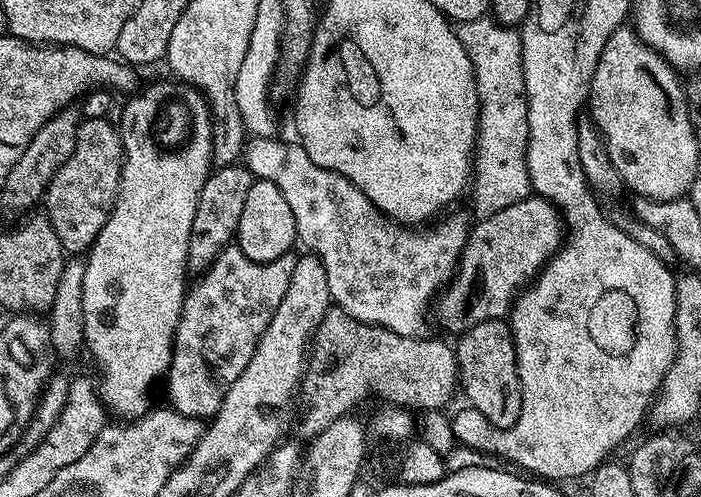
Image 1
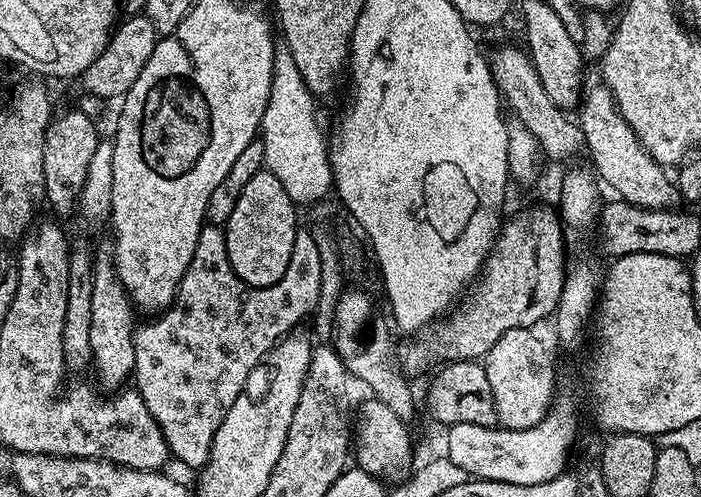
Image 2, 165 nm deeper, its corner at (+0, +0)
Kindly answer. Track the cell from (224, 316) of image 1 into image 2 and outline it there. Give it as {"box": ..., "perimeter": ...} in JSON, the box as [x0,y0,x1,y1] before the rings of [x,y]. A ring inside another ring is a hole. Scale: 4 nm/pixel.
{"box":[134,226,321,470],"perimeter":[[[205,226],[201,228],[198,234],[198,246],[194,250],[194,258],[190,258],[190,266],[186,266],[186,274],[182,278],[182,282],[176,288],[176,296],[172,300],[171,306],[165,308],[159,313],[149,324],[141,323],[134,333],[134,388],[140,393],[140,397],[146,402],[146,410],[150,410],[150,414],[154,418],[154,422],[158,422],[158,426],[162,430],[166,442],[168,443],[169,453],[173,457],[176,456],[188,468],[199,470],[204,467],[205,462],[210,458],[210,450],[214,442],[214,436],[218,434],[218,428],[222,426],[222,418],[226,418],[226,410],[230,410],[230,406],[234,406],[234,402],[242,395],[245,395],[248,379],[252,376],[252,371],[256,367],[265,363],[266,357],[279,340],[283,340],[289,335],[304,319],[306,321],[313,315],[318,306],[318,298],[321,293],[321,255],[318,254],[318,245],[315,241],[314,234],[311,230],[297,231],[294,238],[294,254],[290,254],[290,266],[286,266],[286,274],[282,274],[282,278],[274,286],[266,286],[265,288],[252,288],[246,282],[242,282],[242,278],[238,278],[238,274],[234,274],[234,270],[230,266],[230,258],[226,254],[226,242],[224,241],[224,233],[219,227]]]}

